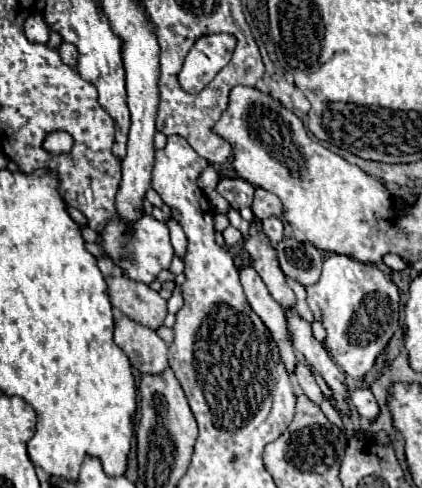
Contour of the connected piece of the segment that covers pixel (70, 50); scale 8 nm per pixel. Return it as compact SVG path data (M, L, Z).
M63 43L61 47L59 47L59 53L61 53L61 59L63 59L63 63L65 65L69 65L69 67L75 67L77 65L77 49L71 45L71 43Z

